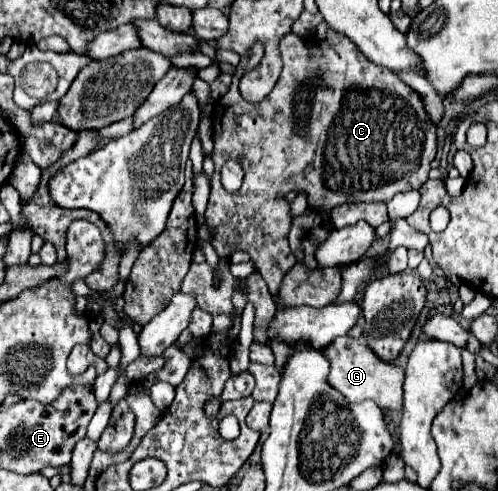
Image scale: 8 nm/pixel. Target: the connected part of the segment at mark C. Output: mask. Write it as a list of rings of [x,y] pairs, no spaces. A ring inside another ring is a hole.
[[[321,22],[309,38],[289,32],[279,40],[279,50],[283,58],[283,72],[269,96],[265,96],[259,104],[251,104],[241,98],[237,88],[239,78],[247,70],[253,70],[263,56],[263,44],[255,42],[249,52],[241,56],[229,92],[213,104],[211,120],[215,150],[211,158],[215,174],[211,178],[211,198],[205,214],[211,228],[215,228],[211,244],[219,258],[229,258],[237,250],[249,252],[271,294],[277,292],[277,284],[281,284],[281,276],[289,272],[289,266],[295,264],[288,242],[292,218],[290,202],[283,197],[287,192],[303,192],[309,206],[315,210],[331,210],[341,202],[389,202],[399,192],[417,190],[429,178],[431,162],[437,154],[437,128],[429,124],[429,116],[421,110],[417,94],[395,74],[365,58],[347,36]],[[381,144],[385,146],[387,156],[381,156]],[[227,160],[237,160],[245,170],[243,186],[233,194],[221,186],[219,176],[221,166]]]

